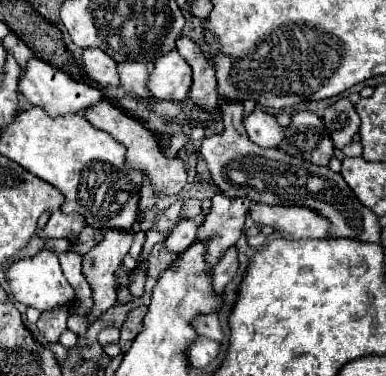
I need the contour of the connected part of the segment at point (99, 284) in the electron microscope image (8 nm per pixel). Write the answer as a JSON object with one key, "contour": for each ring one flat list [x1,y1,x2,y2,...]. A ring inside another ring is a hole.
{"contour":[[106,230,104,240,84,254,82,274,86,276,94,292,94,308,88,314,88,322,94,322,102,312,116,304,114,272,122,264,122,258,128,254,132,242,132,230]]}

